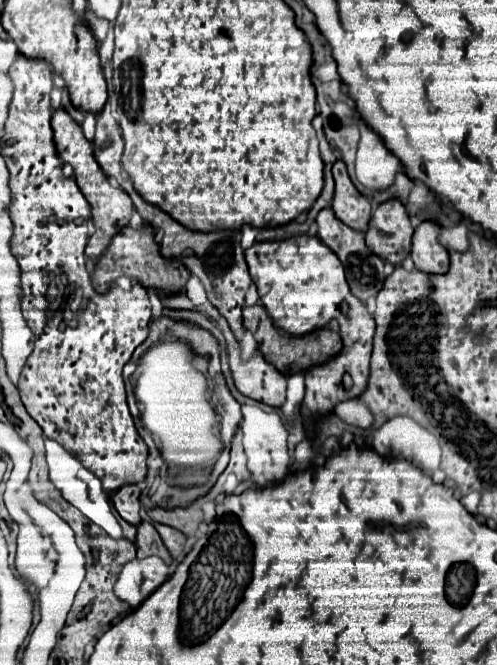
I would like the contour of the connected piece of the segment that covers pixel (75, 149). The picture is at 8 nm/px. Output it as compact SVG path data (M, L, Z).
M56 108L52 112L52 130L54 130L54 142L58 148L58 154L64 162L72 164L74 168L74 178L84 194L84 198L90 204L92 210L92 222L96 232L90 236L88 246L86 246L86 256L96 260L104 250L106 244L110 244L110 236L114 236L114 232L118 228L122 228L122 224L128 224L130 214L134 210L134 204L130 200L130 196L122 190L122 188L112 188L108 182L108 176L104 174L104 170L98 166L96 156L94 156L94 148L92 142L86 140L86 136L82 134L82 128L78 126L78 122L72 120L72 116L64 110L64 108Z

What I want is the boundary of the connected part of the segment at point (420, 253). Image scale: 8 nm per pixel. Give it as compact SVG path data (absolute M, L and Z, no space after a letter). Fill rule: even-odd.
M426 220L416 226L412 236L412 260L424 272L448 272L448 250L440 244L440 224Z

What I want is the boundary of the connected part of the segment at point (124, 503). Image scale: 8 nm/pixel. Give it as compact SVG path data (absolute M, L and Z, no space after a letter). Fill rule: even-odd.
M126 484L122 486L114 496L112 504L118 510L118 514L130 522L130 524L140 524L140 488L136 484Z

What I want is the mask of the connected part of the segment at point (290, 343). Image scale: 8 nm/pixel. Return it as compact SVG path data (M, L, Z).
M254 304L254 306L244 306L242 310L244 314L244 326L248 330L252 330L260 352L266 356L266 360L270 360L274 366L280 368L282 374L290 376L294 372L304 372L306 366L314 366L314 364L322 364L326 362L330 356L338 354L342 350L342 338L336 330L332 328L316 328L314 332L308 332L304 336L292 336L280 328L274 326L272 318L268 316L266 308L262 304Z

